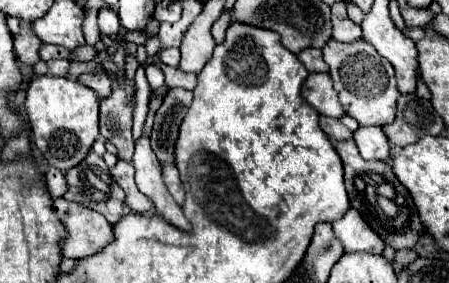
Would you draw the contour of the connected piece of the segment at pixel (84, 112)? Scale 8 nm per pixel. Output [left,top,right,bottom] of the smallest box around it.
[25,76,99,172]

